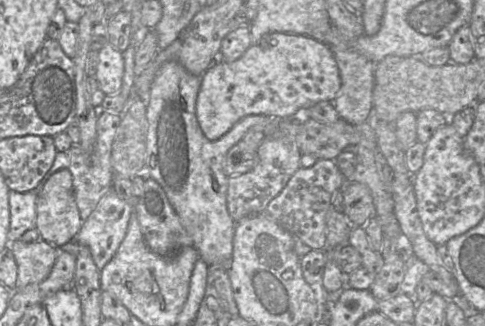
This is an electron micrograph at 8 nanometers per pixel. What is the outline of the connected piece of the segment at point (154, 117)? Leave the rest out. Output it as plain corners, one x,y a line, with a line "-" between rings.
169,61
164,63
159,69
155,80
152,84
150,91
150,99
149,103
146,106
146,117
148,121
148,131
146,137
146,163
145,163
145,175
156,180
160,186
164,189
168,200
170,201
172,207
175,212
179,216
183,226
187,230
188,234
193,239
193,246
197,249
199,253
199,258
202,259
208,266
211,265
222,265
228,266
228,269
231,264
232,251
233,251
233,237
236,223
231,218
228,209
227,209
227,186
228,186
228,177
225,175
223,170
223,163
225,156
230,148
236,145
246,134
246,132
250,128
259,128
265,135
265,137
274,136
278,131
279,120
281,119
273,119
271,117
262,116
262,115
249,115
242,119
240,119
227,133
225,133
221,138
215,141
208,140
203,132
200,129
200,126
197,122
196,118
196,100
198,96
198,92
201,84
201,76
196,76
189,73
180,63
176,61

